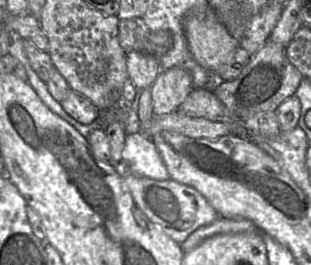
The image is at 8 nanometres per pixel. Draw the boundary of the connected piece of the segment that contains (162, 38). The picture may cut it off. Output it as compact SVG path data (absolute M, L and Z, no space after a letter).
M143 18L120 20L118 39L127 54L132 51L152 55L159 60L172 48L173 36L169 30L152 31Z

